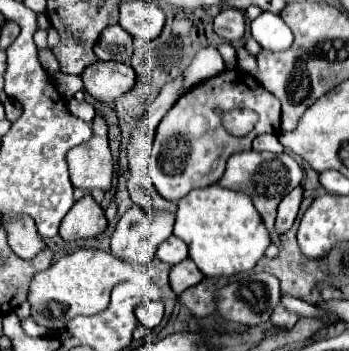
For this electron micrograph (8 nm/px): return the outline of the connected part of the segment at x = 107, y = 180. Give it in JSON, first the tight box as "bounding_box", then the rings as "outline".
{"bounding_box":[67,114,113,192],"outline":[[[97,114],[91,126],[93,136],[67,152],[69,174],[75,188],[99,188],[107,192],[113,180],[113,156],[107,142],[107,122],[101,114]]]}

